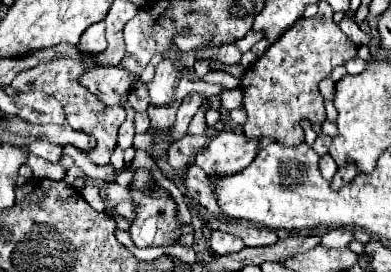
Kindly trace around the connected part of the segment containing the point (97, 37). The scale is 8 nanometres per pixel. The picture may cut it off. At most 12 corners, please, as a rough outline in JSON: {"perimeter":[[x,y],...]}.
{"perimeter":[[104,21],[88,27],[76,49],[100,53],[106,47]]}

